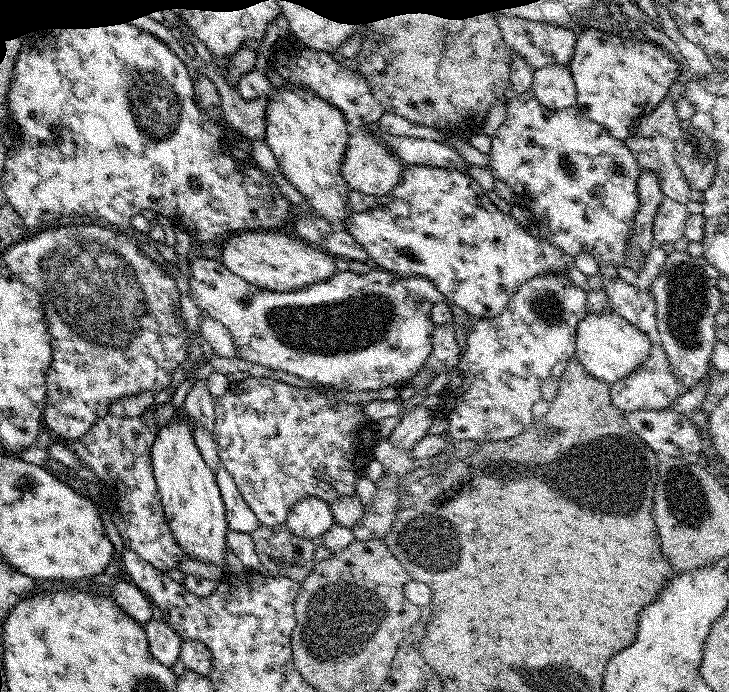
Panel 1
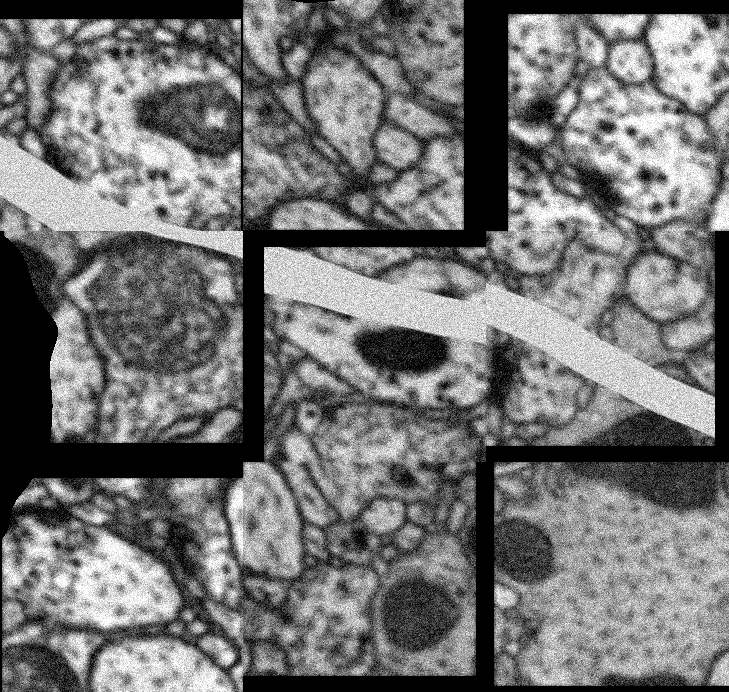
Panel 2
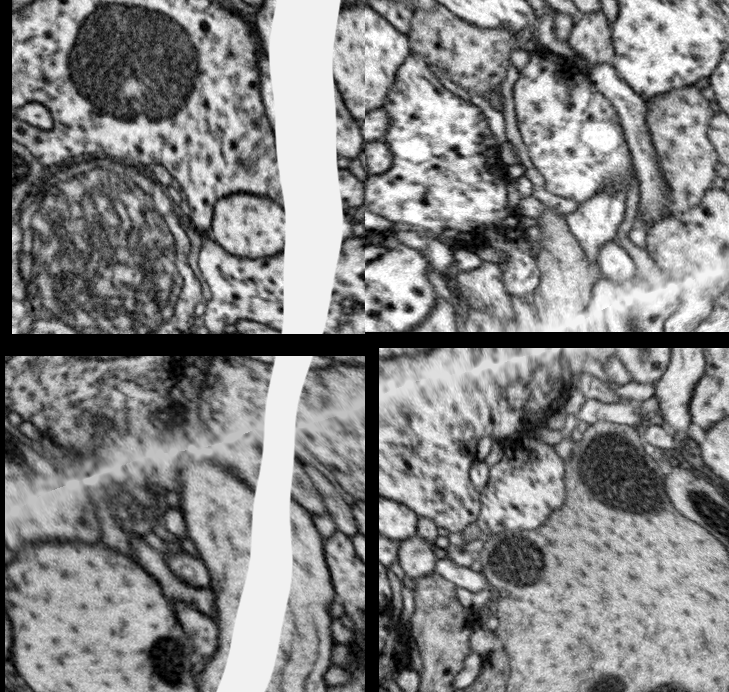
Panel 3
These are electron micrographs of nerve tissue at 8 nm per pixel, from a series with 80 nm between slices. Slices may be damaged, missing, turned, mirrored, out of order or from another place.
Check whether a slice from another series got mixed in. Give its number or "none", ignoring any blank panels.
none

